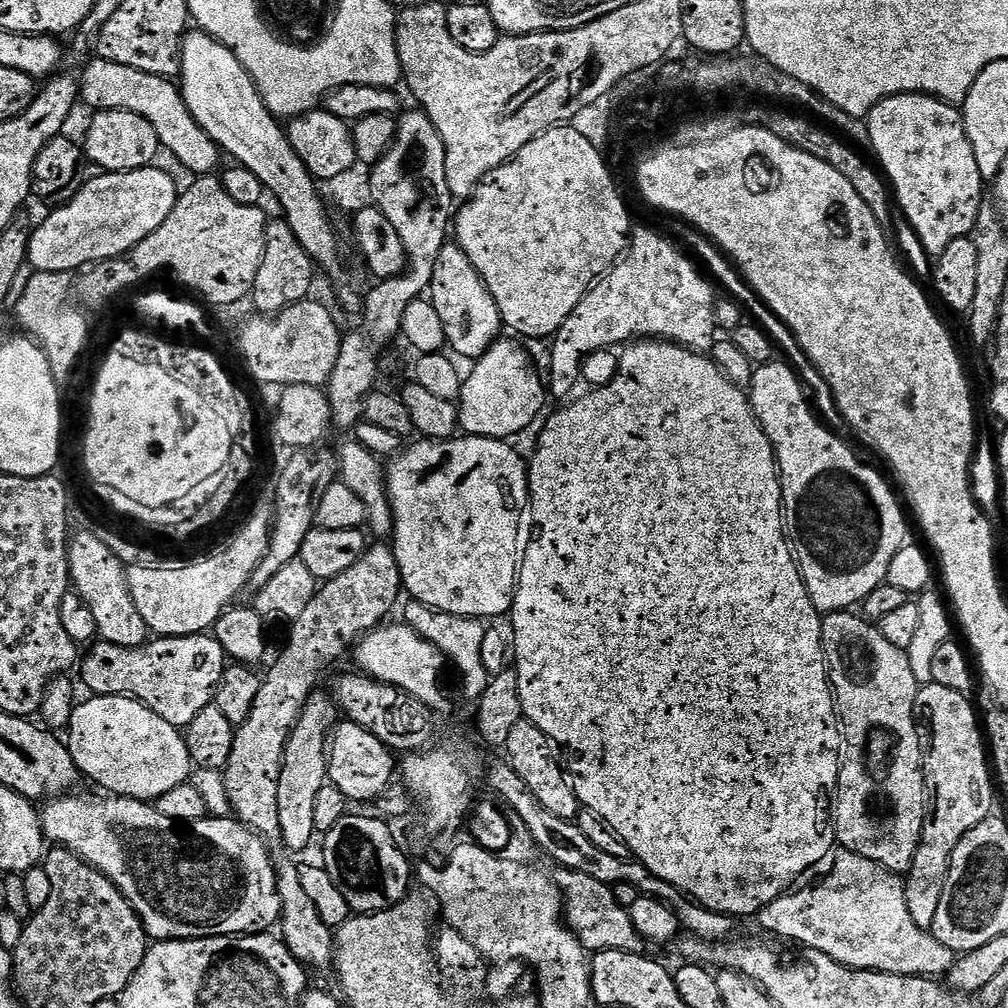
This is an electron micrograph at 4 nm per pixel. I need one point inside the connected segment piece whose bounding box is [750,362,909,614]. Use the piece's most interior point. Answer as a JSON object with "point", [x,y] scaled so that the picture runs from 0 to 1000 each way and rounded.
{"point":[837,521]}

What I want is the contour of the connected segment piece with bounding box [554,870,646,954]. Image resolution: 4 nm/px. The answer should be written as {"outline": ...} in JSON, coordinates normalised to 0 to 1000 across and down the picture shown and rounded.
{"outline":[[[563,863],[553,866],[550,872],[556,879],[556,886],[560,888],[559,912],[584,945],[590,946],[597,942],[634,945],[640,943],[641,935],[637,927],[633,927],[622,901],[612,895],[604,878],[593,875],[593,871],[584,871],[582,867]]]}

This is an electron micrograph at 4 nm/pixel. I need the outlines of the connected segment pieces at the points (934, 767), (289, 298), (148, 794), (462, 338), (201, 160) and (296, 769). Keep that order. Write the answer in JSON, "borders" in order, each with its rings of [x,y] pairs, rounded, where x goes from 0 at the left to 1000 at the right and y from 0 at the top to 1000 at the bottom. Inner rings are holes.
{"borders":[[[[923,678],[914,682],[907,696],[923,801],[907,855],[896,874],[899,900],[903,902],[903,911],[907,911],[913,921],[924,922],[927,910],[931,907],[931,895],[935,895],[938,867],[942,863],[946,843],[950,843],[950,835],[954,835],[954,831],[958,831],[966,819],[986,806],[986,770],[978,749],[978,734],[974,729],[969,703],[965,695],[963,698],[960,693],[957,688],[950,685],[938,685],[938,681]]],[[[271,217],[262,227],[262,251],[260,264],[256,264],[256,276],[250,286],[249,301],[254,301],[253,309],[258,312],[273,312],[295,302],[297,298],[307,297],[310,286],[310,257],[304,252],[300,240],[292,236],[286,219]]],[[[88,689],[86,693],[72,701],[65,723],[69,748],[86,773],[100,778],[104,787],[144,796],[154,796],[165,784],[188,777],[192,759],[180,723],[128,690]]],[[[451,240],[440,241],[435,251],[435,260],[431,260],[427,299],[438,315],[443,344],[449,345],[447,348],[453,354],[461,353],[465,359],[472,359],[497,336],[498,318],[494,304],[486,288],[480,285],[474,268],[470,268],[470,260],[462,256],[462,250]]],[[[98,58],[88,59],[85,66],[87,68],[79,75],[79,99],[87,102],[91,109],[116,107],[145,117],[145,121],[153,125],[153,133],[157,133],[160,148],[168,151],[185,170],[194,171],[190,173],[195,176],[213,172],[213,167],[219,166],[217,145],[204,129],[200,129],[200,125],[196,125],[185,105],[182,90],[168,76],[145,73],[141,69],[133,69],[133,65],[121,65]]],[[[311,689],[303,698],[296,716],[286,728],[284,744],[278,757],[276,819],[280,823],[281,840],[290,847],[304,844],[310,829],[314,828],[312,819],[312,795],[315,793],[315,784],[319,784],[319,780],[325,774],[327,723],[335,714],[330,695],[322,690]]]]}

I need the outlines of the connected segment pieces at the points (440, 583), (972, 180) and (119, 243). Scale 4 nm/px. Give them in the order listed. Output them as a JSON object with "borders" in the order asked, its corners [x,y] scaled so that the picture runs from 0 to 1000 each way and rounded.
{"borders":[[[[463,431],[453,432],[451,435],[446,437],[423,437],[418,436],[417,440],[409,440],[405,445],[402,446],[398,452],[393,452],[389,456],[389,461],[386,459],[383,464],[383,475],[385,477],[385,497],[389,499],[389,530],[387,533],[387,543],[393,550],[393,557],[395,558],[395,565],[397,566],[397,577],[400,586],[404,588],[408,594],[419,597],[423,601],[427,601],[431,605],[436,607],[441,607],[442,609],[450,609],[451,611],[466,611],[470,615],[477,617],[484,617],[487,611],[500,611],[503,612],[508,605],[508,598],[512,592],[512,572],[514,570],[514,553],[518,548],[518,536],[516,540],[516,507],[521,507],[522,501],[525,499],[524,495],[524,460],[507,444],[503,436],[492,436],[490,434],[480,433],[468,433]]],[[[896,91],[867,104],[859,122],[861,143],[873,158],[872,166],[887,191],[888,201],[893,201],[922,255],[933,254],[950,236],[963,235],[978,180],[972,176],[970,157],[966,157],[962,137],[958,137],[955,110],[928,95]]],[[[156,165],[138,167],[128,171],[104,171],[95,176],[84,178],[83,183],[73,192],[70,199],[53,205],[49,214],[32,227],[32,235],[28,241],[28,262],[38,270],[69,270],[78,271],[78,266],[102,262],[105,258],[114,258],[123,254],[141,236],[153,232],[165,216],[169,216],[169,208],[173,208],[177,186],[175,179],[167,171],[162,171]]]]}

